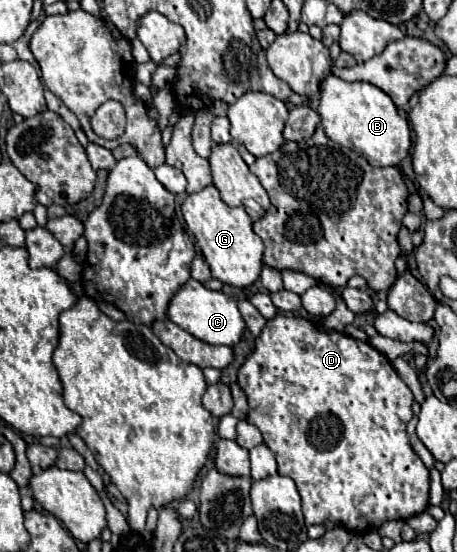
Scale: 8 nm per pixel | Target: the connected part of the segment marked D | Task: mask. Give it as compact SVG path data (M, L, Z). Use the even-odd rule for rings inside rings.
M277 315L275 319L267 321L267 325L263 327L261 335L255 341L255 351L253 355L241 365L239 373L237 373L237 381L241 385L241 389L247 395L249 401L249 415L247 421L251 425L255 425L261 435L263 435L263 443L275 453L277 457L277 471L279 475L291 477L297 485L297 491L301 495L301 503L303 503L303 515L305 515L305 525L325 525L327 531L335 529L335 527L343 527L351 533L357 535L365 535L377 527L381 527L385 521L407 521L413 515L419 515L427 509L429 505L429 469L423 465L423 461L415 455L415 451L409 445L405 427L409 423L409 419L413 417L411 413L411 403L413 403L413 393L411 389L405 385L405 381L397 375L397 371L393 369L391 361L379 353L377 349L373 349L369 343L365 341L357 341L345 333L325 333L319 331L311 319L303 319L303 317L285 317L285 315Z

